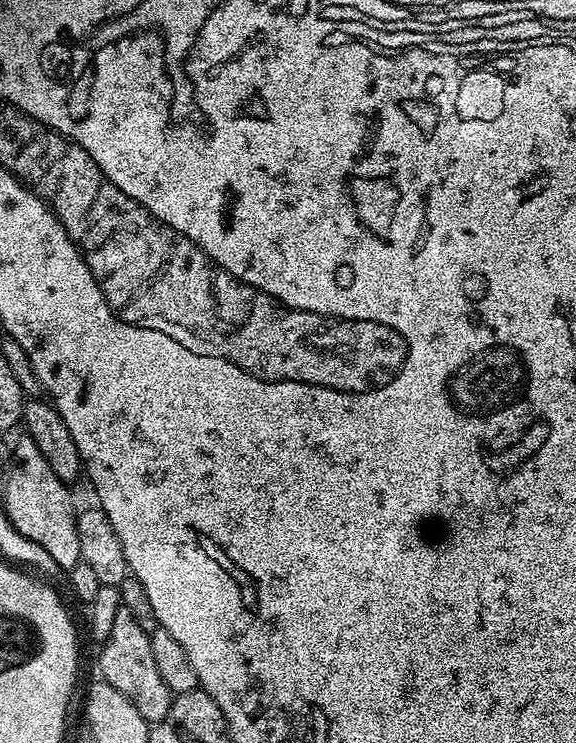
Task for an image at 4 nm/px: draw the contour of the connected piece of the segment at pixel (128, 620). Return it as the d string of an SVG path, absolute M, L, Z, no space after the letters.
M121 606L118 618L114 618L114 626L110 626L110 634L103 640L100 652L99 675L114 690L126 694L130 702L147 720L149 725L159 724L169 719L172 711L172 697L174 693L162 682L162 674L158 674L158 665L154 663L154 653L150 651L150 634L134 622L134 614Z

